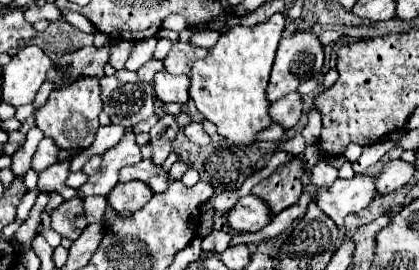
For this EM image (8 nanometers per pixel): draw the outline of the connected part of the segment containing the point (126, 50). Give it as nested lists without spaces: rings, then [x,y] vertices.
[[[117,40],[117,44],[111,48],[111,56],[109,56],[109,64],[115,68],[115,70],[121,70],[125,68],[125,62],[129,58],[129,54],[133,52],[135,48],[135,42],[127,42],[127,40]]]

